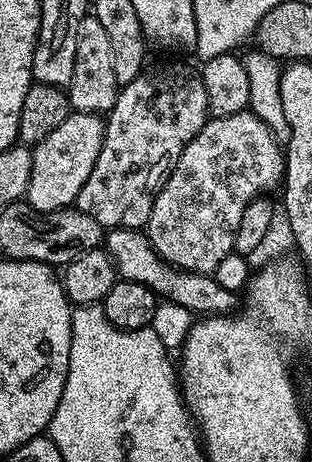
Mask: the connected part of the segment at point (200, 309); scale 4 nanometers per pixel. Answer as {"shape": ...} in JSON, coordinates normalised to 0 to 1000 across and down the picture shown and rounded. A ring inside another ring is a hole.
{"shape":[[[362,494],[333,509],[330,537],[356,554],[388,602],[484,621],[506,647],[587,658],[587,667],[599,667],[625,684],[705,684],[750,677],[763,669],[763,639],[728,632],[728,623],[702,623],[679,597],[580,584],[571,576],[545,576],[522,565],[478,526],[474,504]]]}

